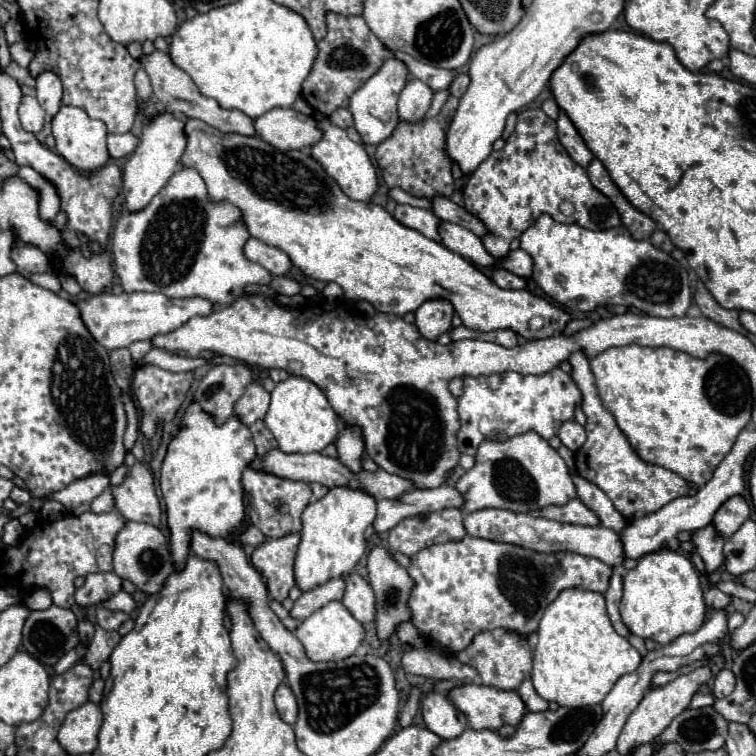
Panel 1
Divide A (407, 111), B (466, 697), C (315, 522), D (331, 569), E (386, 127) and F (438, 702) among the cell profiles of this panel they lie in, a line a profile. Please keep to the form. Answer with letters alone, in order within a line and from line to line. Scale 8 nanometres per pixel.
A
B
C D
E
F

